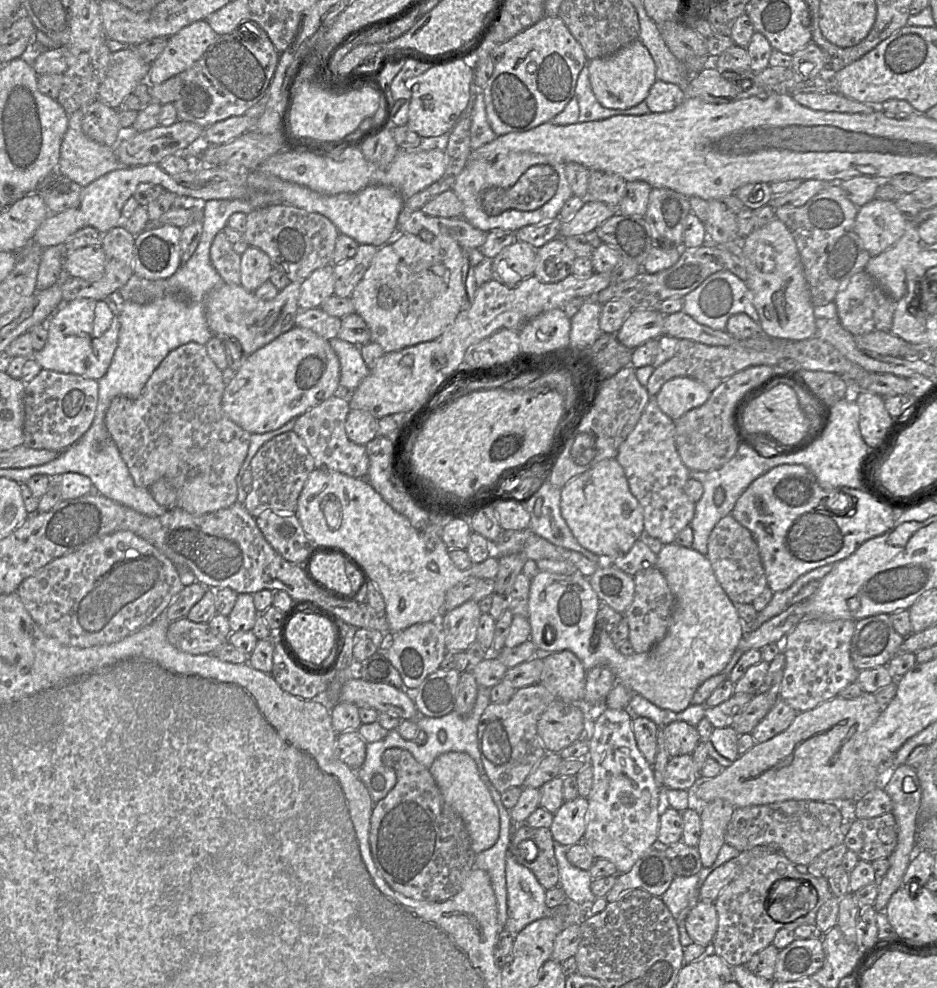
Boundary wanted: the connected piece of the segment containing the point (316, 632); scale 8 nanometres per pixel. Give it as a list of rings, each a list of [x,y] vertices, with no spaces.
[[[313,614],[294,615],[286,626],[285,635],[302,658],[313,662],[323,660],[333,643],[330,622]]]

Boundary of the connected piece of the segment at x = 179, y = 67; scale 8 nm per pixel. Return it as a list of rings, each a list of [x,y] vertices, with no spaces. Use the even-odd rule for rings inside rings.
[[[205,20],[193,22],[168,37],[162,53],[150,64],[147,82],[157,85],[189,69],[218,35]]]

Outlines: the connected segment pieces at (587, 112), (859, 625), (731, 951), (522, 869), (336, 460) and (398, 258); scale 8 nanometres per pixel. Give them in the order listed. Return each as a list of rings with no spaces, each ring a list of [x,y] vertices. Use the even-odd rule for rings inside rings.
[[[588,62],[578,75],[575,99],[579,106],[577,123],[603,120],[612,116],[638,116],[651,113],[643,101],[628,109],[608,109],[603,107],[595,98],[588,73]]]
[[[878,614],[856,621],[850,646],[854,667],[860,670],[887,665],[899,653],[904,641],[893,627],[890,614]]]
[[[779,851],[755,856],[741,873],[720,892],[714,902],[718,915],[718,927],[711,943],[710,952],[721,957],[730,967],[744,965],[755,953],[772,944],[779,930],[795,930],[801,925],[815,924],[818,910],[831,897],[835,896],[832,894],[826,878],[814,877],[805,872],[805,869],[792,863]],[[780,879],[796,879],[801,884],[808,879],[818,889],[816,906],[805,916],[790,923],[773,920],[767,911],[770,888]]]
[[[508,852],[506,857],[507,921],[503,929],[516,936],[530,923],[550,917],[555,911],[548,908],[546,889],[527,867]]]
[[[335,394],[319,405],[298,416],[293,432],[303,441],[313,458],[315,468],[336,471],[354,478],[366,478],[369,459],[364,445],[351,442],[345,431],[350,411],[347,396]]]
[[[399,233],[389,243],[377,249],[369,268],[353,290],[351,300],[354,305],[354,313],[359,315],[370,329],[371,342],[380,345],[384,353],[399,351],[419,343],[436,340],[452,326],[462,309],[462,248],[453,238],[445,234],[439,234],[438,236],[435,236],[433,241],[427,243],[421,240],[417,235]]]

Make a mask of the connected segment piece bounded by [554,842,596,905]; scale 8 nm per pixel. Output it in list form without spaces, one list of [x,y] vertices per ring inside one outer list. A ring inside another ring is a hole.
[[[554,843],[559,870],[559,887],[564,891],[568,902],[575,902],[578,905],[593,904],[596,899],[590,887],[593,878],[588,871],[577,868],[568,861],[567,848]]]

